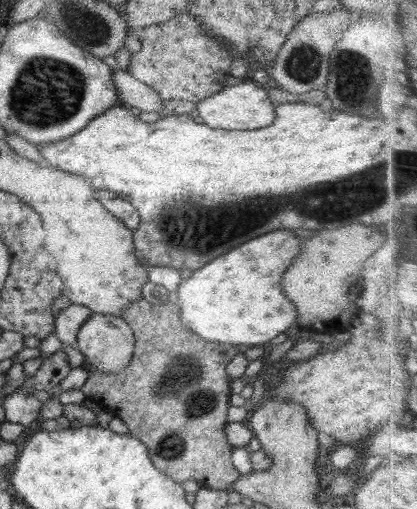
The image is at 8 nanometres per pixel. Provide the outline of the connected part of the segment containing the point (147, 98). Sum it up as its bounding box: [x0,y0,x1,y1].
[112,67,164,113]

